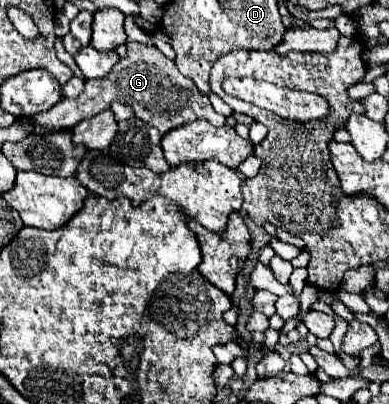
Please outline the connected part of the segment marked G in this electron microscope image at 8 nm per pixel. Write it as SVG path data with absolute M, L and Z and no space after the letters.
M127 40L125 46L127 46L127 56L121 58L113 66L113 70L107 74L107 78L87 80L85 90L81 92L79 98L75 98L75 100L65 98L57 106L53 106L51 110L41 112L41 114L33 114L29 118L31 132L41 136L41 134L69 130L69 128L77 126L79 122L93 118L99 112L107 110L113 102L129 104L135 110L137 118L141 118L149 126L155 126L161 134L165 134L177 126L183 126L187 122L199 120L199 118L205 118L213 126L225 124L225 116L221 116L213 110L209 98L205 94L201 94L197 90L197 86L193 86L193 80L185 78L177 70L173 60L165 58L155 46L147 46L143 42Z

